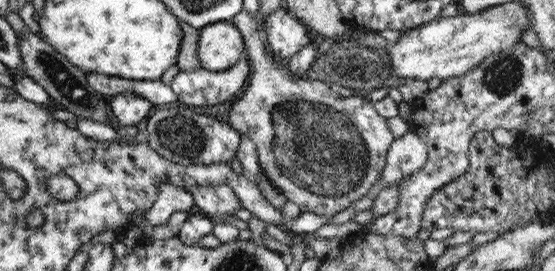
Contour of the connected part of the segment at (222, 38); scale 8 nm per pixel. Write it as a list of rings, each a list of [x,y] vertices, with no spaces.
[[[231,21],[205,25],[199,30],[198,37],[197,56],[202,69],[224,71],[245,57],[243,37]]]

